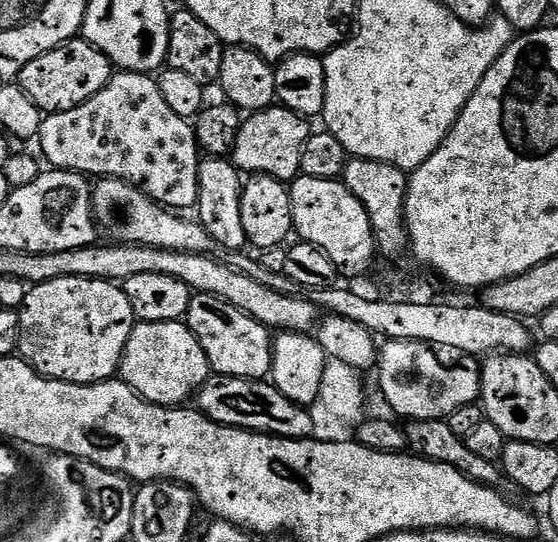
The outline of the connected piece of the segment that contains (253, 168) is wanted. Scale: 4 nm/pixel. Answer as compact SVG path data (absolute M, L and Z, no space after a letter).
M281 105L269 107L267 111L253 112L249 117L243 118L242 127L238 131L232 152L234 166L250 177L267 175L283 181L299 178L304 145L312 134L312 128L306 123L309 122L303 116Z

